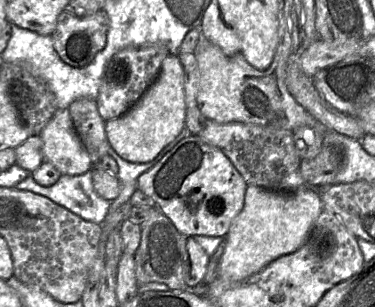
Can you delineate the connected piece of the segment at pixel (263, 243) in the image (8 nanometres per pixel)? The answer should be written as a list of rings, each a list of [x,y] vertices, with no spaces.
[[[255,185],[247,187],[244,205],[224,240],[217,277],[230,282],[246,280],[281,256],[299,249],[323,210],[318,189],[303,187],[277,192]]]

